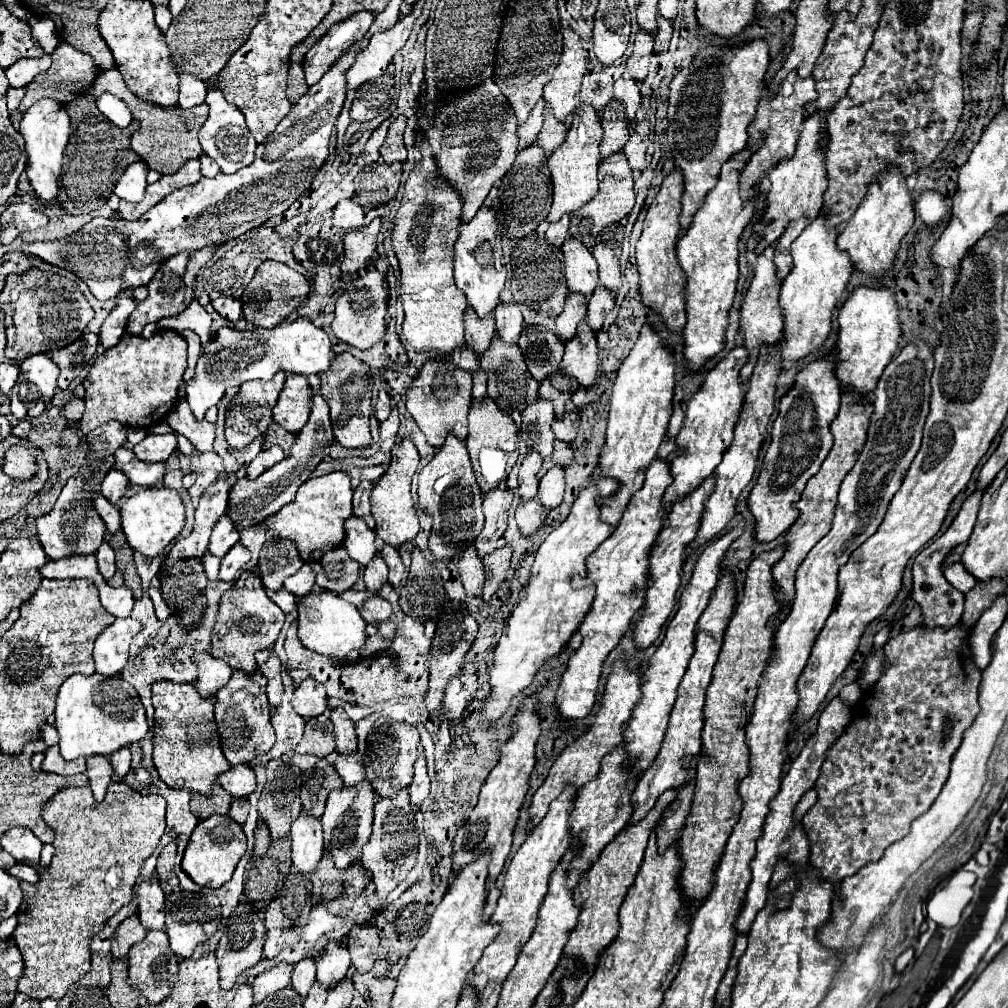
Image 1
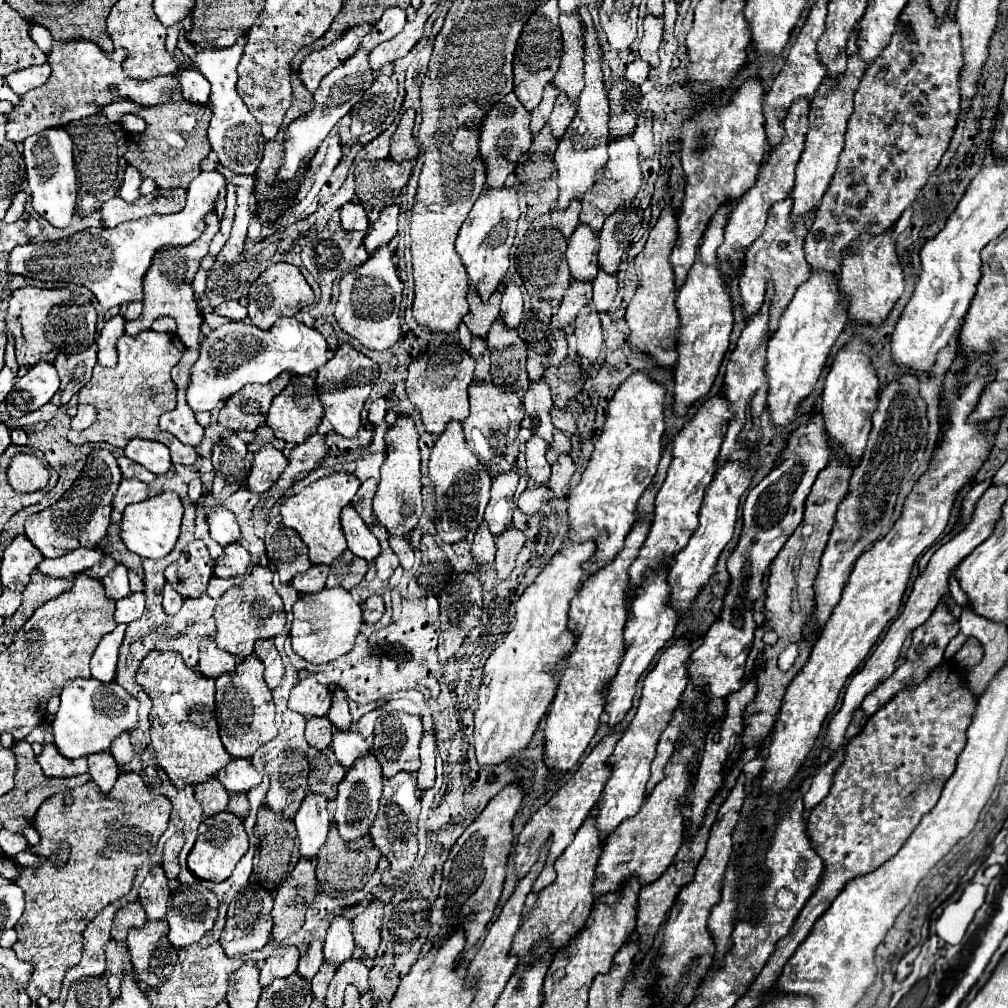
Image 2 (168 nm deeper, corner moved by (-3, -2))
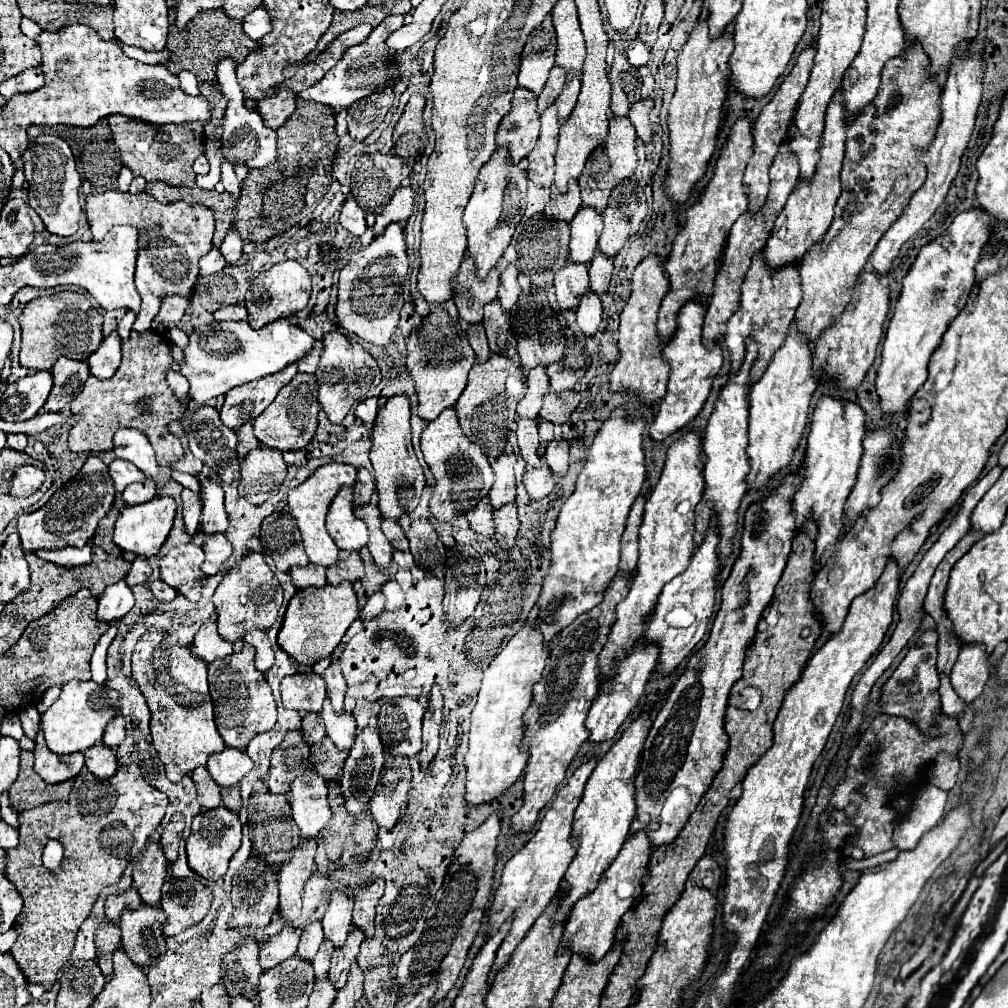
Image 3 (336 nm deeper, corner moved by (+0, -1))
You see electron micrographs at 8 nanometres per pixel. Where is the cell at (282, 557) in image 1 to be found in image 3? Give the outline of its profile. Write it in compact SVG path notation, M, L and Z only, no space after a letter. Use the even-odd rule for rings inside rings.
M274 511L262 521L262 547L274 559L278 571L294 565L308 565L296 519L288 511Z

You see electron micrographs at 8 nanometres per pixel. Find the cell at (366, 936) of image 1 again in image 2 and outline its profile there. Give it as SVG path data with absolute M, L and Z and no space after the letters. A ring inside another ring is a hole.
M375 900L353 920L353 938L355 938L355 944L369 958L375 956L377 948L379 948L381 918L383 918L383 904L379 900Z

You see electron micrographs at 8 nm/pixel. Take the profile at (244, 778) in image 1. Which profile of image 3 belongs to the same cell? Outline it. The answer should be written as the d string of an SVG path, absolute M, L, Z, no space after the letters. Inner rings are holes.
M226 747L220 753L214 753L212 757L208 757L206 769L210 771L210 775L214 777L214 781L220 787L232 787L238 785L240 779L254 767L254 763L250 761L250 757L246 755L246 751L240 749L232 749Z

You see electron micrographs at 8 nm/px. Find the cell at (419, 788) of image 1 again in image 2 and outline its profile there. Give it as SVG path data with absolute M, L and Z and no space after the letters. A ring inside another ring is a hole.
M425 732L421 738L421 768L417 772L417 786L429 790L435 784L435 736Z

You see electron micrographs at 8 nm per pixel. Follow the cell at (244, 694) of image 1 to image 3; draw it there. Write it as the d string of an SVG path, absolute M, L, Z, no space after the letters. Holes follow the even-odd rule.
M244 643L244 647L230 657L214 661L208 665L210 695L214 703L214 719L218 733L228 747L246 749L256 733L268 731L276 723L276 701L266 677L254 667L254 649Z

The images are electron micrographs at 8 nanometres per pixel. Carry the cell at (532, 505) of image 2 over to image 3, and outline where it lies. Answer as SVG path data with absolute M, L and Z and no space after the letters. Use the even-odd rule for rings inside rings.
M542 463L540 467L530 467L530 469L524 471L524 485L526 485L530 497L538 501L554 489L552 471L548 469L546 463Z

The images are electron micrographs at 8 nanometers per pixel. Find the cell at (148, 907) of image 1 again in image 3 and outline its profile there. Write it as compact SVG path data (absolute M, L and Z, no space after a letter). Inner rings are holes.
M148 843L134 863L134 887L146 905L160 903L160 887L166 879L168 865L170 863L166 861L160 843Z

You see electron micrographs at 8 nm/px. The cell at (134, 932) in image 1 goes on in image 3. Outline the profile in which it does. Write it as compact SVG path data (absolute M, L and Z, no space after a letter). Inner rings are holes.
M134 887L112 893L112 895L106 897L106 917L108 917L108 921L118 923L120 913L124 909L136 909L140 903L142 903L142 899L140 899L140 895L136 893Z

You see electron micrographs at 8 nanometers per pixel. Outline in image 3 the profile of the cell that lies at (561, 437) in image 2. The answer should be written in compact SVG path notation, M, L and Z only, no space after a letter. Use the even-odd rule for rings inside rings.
M538 419L538 433L540 433L540 447L538 447L538 453L542 455L548 441L554 437L554 425L550 421L544 421L544 419Z

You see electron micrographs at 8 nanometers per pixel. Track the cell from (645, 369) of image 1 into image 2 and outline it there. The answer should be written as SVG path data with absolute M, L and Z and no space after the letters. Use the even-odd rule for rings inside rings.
M639 370L633 372L619 386L615 396L609 400L609 414L607 414L603 432L601 432L599 440L595 442L593 456L583 472L579 486L571 492L571 502L569 502L569 518L571 518L571 528L573 528L571 538L575 538L577 542L595 540L595 544L597 544L593 558L585 564L587 576L591 576L599 568L603 568L605 562L611 562L615 558L615 554L623 548L623 540L635 522L637 500L641 498L645 488L651 484L651 478L657 472L657 462L659 462L661 450L663 450L663 444L661 444L663 432L665 432L663 404L665 404L665 386L655 382L647 372L639 372Z

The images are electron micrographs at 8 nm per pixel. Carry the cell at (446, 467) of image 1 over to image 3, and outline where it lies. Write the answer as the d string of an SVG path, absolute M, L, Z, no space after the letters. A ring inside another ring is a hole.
M454 407L444 409L434 421L428 421L420 437L420 447L424 461L436 479L434 495L430 499L430 511L438 521L452 521L454 517L470 513L478 505L478 501L488 495L494 483L492 467L482 449L476 443L468 441L468 437L462 433Z

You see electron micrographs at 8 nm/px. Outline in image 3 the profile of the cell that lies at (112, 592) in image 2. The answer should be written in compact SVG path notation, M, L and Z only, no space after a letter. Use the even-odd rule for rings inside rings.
M118 581L110 587L106 587L104 595L98 599L98 611L96 619L102 623L114 623L122 619L134 605L134 595L130 587L124 581Z

